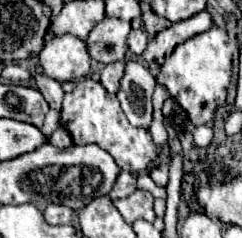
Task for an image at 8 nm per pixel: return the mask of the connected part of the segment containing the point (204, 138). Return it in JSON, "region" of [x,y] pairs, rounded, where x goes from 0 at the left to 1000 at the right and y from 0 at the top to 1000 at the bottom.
{"region":[[[851,525],[802,534],[802,542],[793,542],[793,576],[802,576],[802,601],[810,601],[818,618],[851,618],[851,609],[876,592],[876,542],[851,534]]]}

